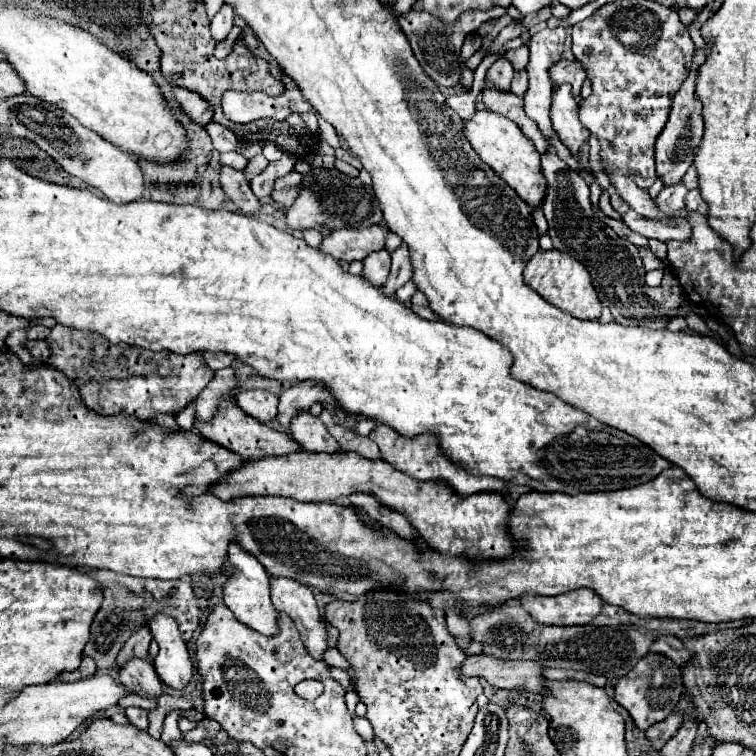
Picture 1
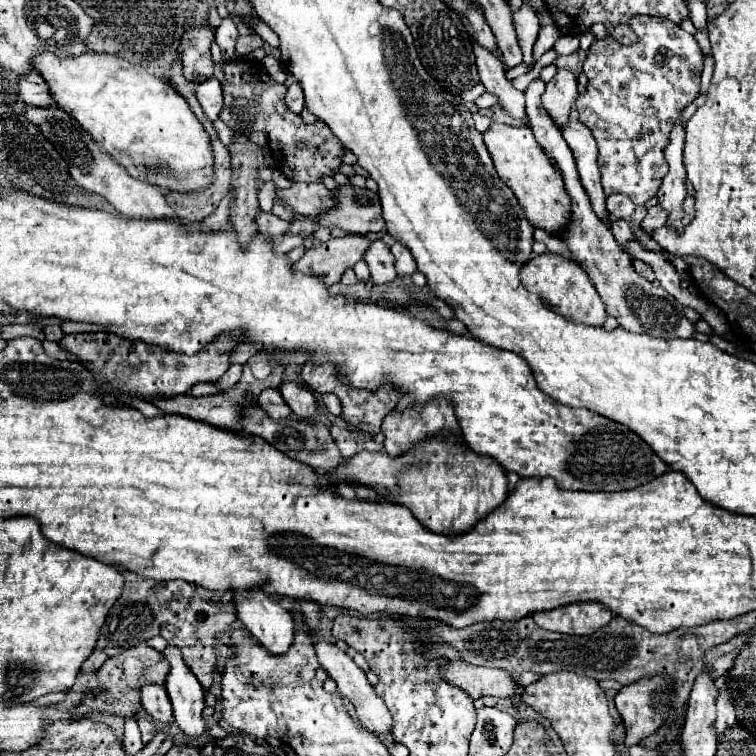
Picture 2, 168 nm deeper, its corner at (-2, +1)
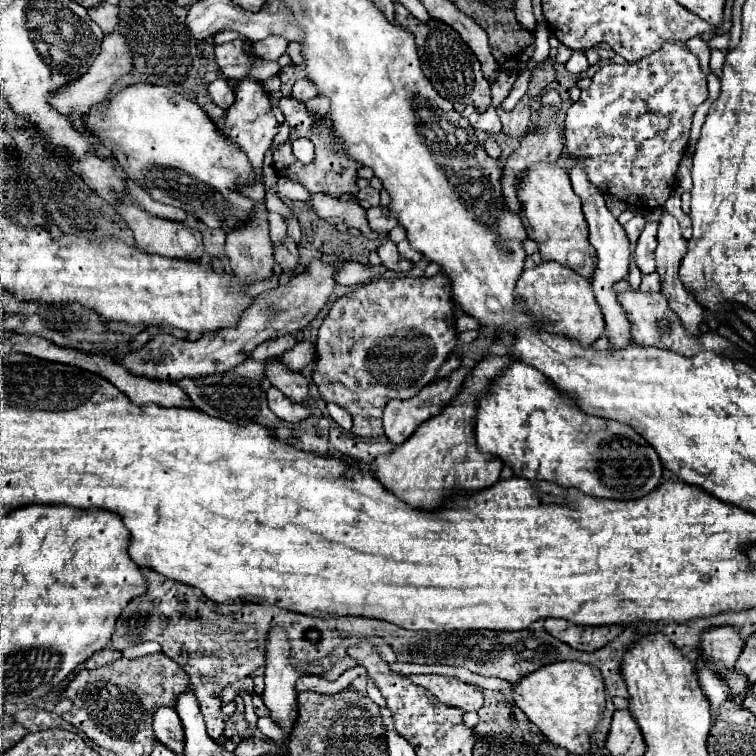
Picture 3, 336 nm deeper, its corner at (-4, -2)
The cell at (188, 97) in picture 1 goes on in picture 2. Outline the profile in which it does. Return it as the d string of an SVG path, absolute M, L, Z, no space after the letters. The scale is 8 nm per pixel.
M206 79L206 81L202 81L202 83L198 85L198 89L196 89L196 97L198 97L198 101L200 101L204 113L208 115L208 119L210 119L210 121L216 121L216 119L218 119L218 113L220 113L220 109L222 109L222 105L224 105L220 83L218 83L216 79Z

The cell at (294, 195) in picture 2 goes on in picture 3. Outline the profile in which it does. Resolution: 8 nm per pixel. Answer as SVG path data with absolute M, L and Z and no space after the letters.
M312 194L310 206L330 226L336 226L336 224L344 222L348 226L358 228L368 238L380 238L376 232L370 232L368 222L364 218L364 208L356 202L342 202L334 196L328 196L328 194Z

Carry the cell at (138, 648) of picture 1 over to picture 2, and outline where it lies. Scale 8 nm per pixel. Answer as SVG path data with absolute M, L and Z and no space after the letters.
M140 643L116 657L110 657L102 669L98 669L96 677L102 683L100 695L94 693L86 693L82 703L72 709L70 713L74 715L92 715L92 713L106 713L106 715L114 715L114 717L122 717L122 719L132 719L138 715L138 711L142 709L140 703L140 687L146 683L154 683L154 685L164 685L166 681L166 673L170 673L170 665L164 659L164 655L160 651L154 651L152 647L148 647L146 643Z

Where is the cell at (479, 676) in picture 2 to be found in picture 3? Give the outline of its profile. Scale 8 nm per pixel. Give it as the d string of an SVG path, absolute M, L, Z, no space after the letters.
M428 674L428 676L410 676L410 680L426 690L430 690L438 700L448 706L458 706L464 712L478 710L484 704L484 694L478 686L462 682L458 678Z

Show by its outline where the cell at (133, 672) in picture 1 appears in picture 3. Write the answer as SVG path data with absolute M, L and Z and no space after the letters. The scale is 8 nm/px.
M158 706L154 712L154 734L164 746L172 752L182 752L184 748L184 730L180 728L180 718L174 708Z

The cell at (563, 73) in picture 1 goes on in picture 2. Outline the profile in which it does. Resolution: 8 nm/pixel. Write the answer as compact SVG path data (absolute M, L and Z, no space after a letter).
M560 69L556 77L546 85L542 95L542 105L546 105L546 113L554 117L554 123L562 127L568 121L570 107L578 97L578 81L572 71Z

